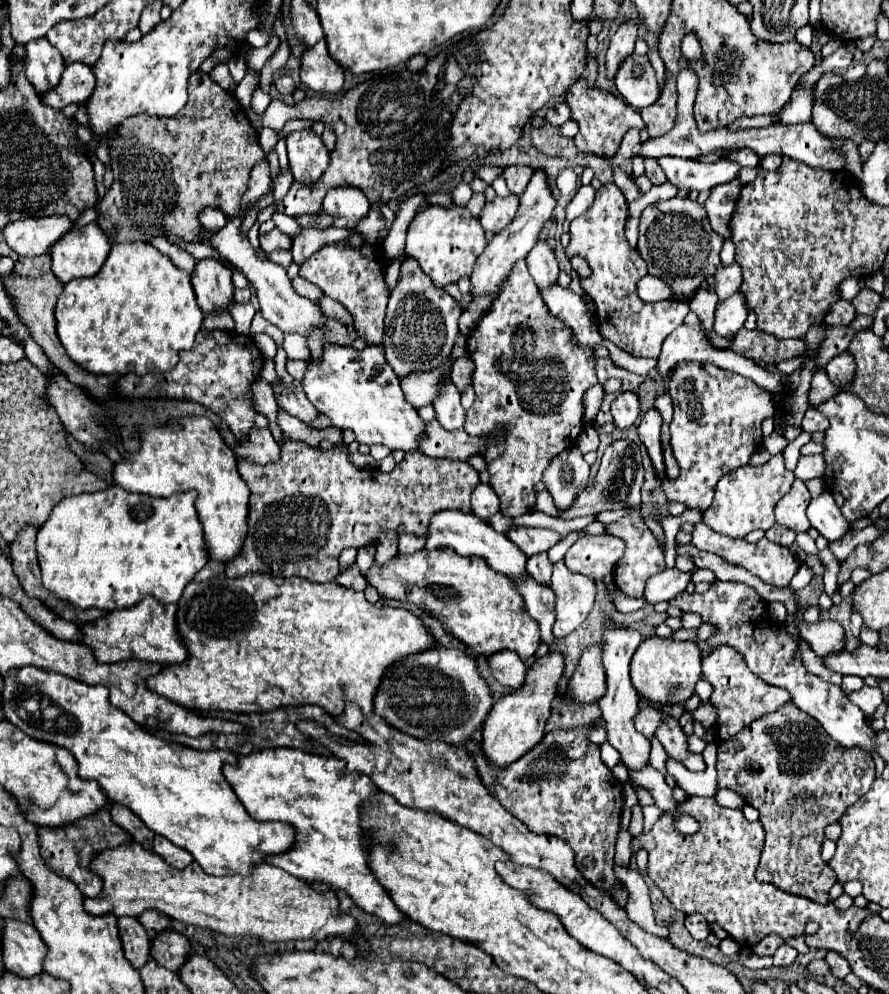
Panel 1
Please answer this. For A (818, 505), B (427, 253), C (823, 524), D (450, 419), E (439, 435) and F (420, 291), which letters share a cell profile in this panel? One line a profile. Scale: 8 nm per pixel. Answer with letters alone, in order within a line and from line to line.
A C
B
D
E
F

